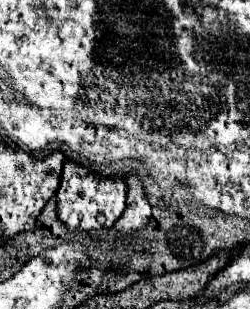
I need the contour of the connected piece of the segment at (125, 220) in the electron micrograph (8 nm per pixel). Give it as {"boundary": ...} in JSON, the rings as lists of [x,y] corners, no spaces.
{"boundary":[[[136,176],[126,178],[128,182],[128,192],[126,192],[126,210],[124,214],[116,220],[114,230],[128,234],[128,232],[138,232],[142,228],[146,228],[148,220],[150,220],[150,204],[146,200],[142,182]]]}

